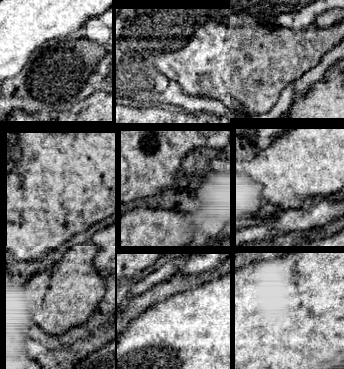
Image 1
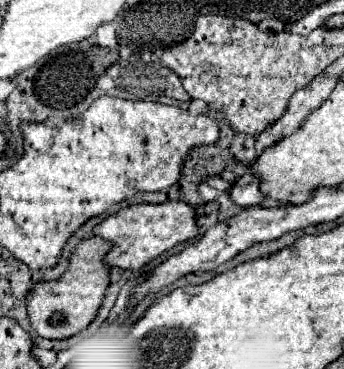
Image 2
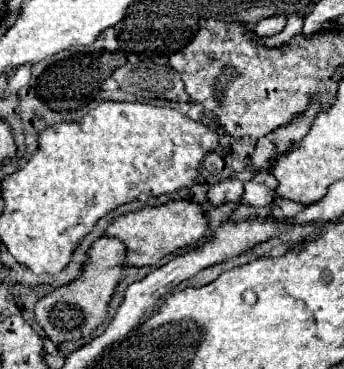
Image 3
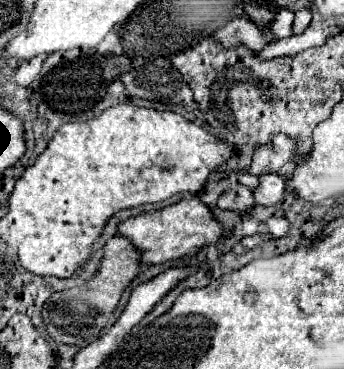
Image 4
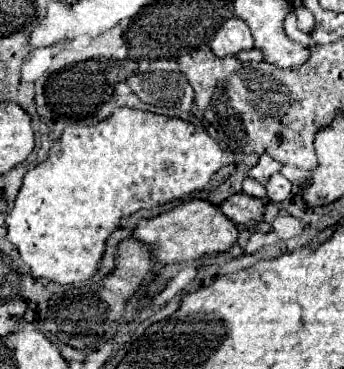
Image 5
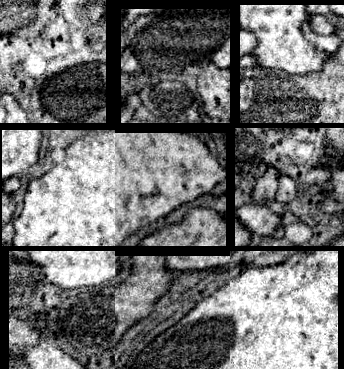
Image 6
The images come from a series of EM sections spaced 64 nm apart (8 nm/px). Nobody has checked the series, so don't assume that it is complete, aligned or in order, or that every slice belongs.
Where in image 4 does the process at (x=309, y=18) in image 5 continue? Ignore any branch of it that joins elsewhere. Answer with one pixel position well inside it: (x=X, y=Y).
(x=301, y=23)

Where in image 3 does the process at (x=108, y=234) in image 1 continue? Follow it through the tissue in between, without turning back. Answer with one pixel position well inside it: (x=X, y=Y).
(x=150, y=233)

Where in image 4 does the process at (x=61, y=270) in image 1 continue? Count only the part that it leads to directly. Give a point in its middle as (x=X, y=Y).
(x=74, y=315)

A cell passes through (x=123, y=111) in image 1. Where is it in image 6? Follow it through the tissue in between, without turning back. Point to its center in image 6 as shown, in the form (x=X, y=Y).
(x=74, y=220)

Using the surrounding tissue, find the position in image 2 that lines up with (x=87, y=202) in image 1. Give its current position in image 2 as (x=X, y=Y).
(x=80, y=193)

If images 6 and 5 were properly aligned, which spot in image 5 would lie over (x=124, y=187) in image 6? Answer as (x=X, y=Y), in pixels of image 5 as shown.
(x=128, y=178)

